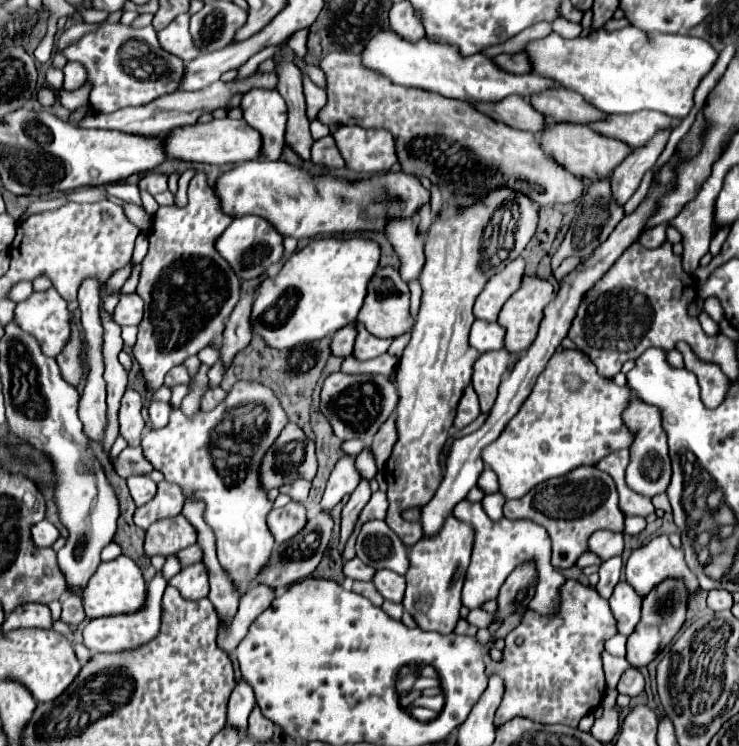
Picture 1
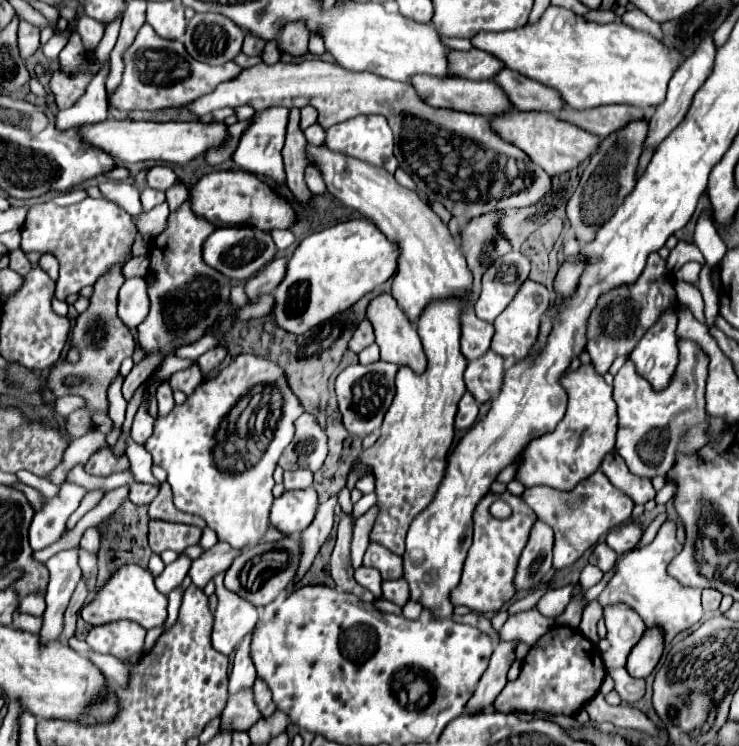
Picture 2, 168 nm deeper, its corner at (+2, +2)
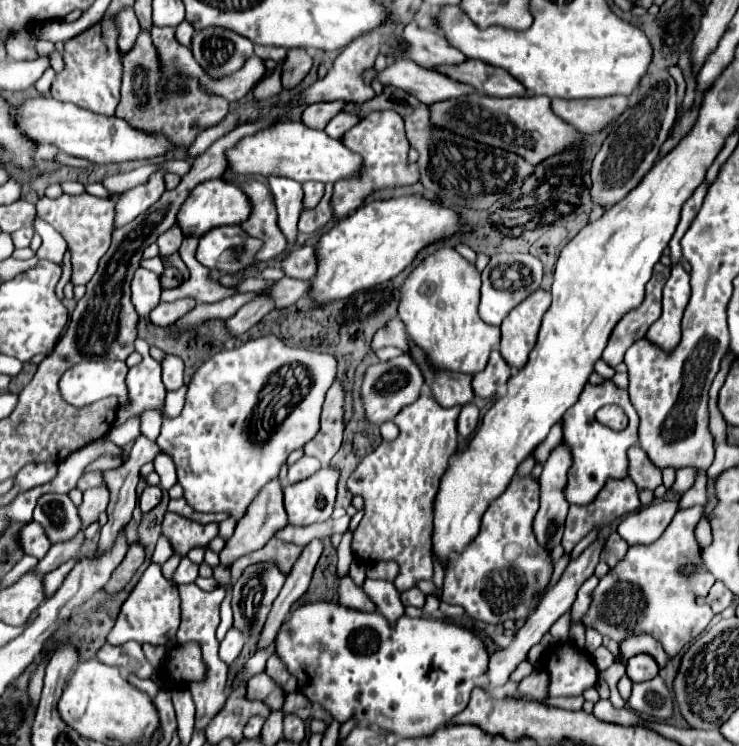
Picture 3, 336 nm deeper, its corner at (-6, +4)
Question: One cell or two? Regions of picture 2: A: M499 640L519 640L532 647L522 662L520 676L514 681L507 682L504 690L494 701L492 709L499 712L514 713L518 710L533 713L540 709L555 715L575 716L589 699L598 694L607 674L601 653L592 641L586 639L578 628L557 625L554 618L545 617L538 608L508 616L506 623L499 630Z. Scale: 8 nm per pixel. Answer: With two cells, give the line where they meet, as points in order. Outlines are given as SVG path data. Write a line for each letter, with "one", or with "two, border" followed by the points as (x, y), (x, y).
A: two, border (556, 625), (554, 624), (531, 646)

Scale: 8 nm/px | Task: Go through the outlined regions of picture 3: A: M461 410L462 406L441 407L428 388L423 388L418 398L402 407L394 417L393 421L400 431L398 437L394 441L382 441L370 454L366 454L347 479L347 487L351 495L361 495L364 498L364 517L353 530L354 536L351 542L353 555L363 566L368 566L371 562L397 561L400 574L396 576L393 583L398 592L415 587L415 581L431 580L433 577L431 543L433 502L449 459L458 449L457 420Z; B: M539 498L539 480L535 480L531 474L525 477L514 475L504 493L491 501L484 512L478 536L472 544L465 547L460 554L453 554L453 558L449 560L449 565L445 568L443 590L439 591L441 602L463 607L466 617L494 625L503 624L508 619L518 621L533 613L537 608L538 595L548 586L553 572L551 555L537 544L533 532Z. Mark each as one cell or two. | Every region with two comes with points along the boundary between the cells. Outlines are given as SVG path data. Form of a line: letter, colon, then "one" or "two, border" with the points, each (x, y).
A: one
B: one

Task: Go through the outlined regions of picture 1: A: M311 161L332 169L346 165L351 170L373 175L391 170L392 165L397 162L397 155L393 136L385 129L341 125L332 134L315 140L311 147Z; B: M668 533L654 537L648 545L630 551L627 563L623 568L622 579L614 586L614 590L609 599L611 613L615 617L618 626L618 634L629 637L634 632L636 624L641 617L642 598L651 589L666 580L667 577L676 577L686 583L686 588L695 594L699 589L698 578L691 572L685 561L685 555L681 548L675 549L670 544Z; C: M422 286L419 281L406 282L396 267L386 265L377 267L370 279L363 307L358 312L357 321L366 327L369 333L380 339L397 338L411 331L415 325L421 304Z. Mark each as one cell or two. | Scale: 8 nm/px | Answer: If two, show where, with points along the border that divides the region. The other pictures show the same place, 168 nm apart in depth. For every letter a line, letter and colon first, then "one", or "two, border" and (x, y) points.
A: two, border (330, 134), (333, 136), (345, 164)
B: two, border (622, 579), (632, 588), (641, 598)
C: two, border (409, 282), (410, 306), (408, 310), (414, 320)

